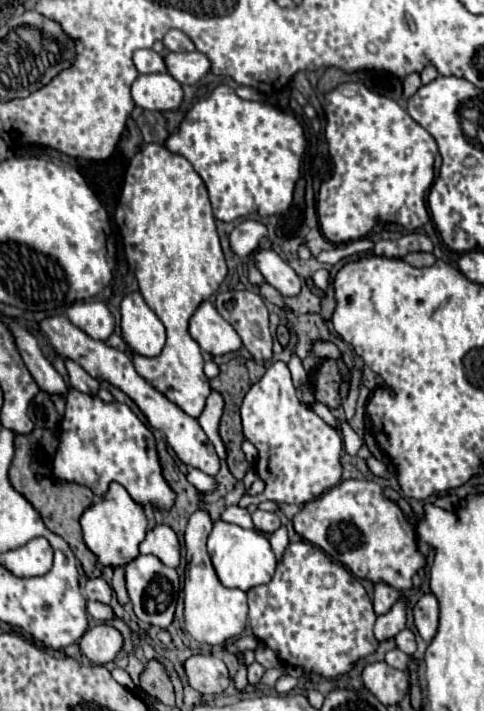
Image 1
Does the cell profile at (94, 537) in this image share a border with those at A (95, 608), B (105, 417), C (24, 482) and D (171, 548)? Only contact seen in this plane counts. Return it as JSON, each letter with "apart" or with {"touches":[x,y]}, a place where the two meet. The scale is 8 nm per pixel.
{"A":"apart","B":{"touches":[125,489]},"C":{"touches":[83,536]},"D":{"touches":[141,542]}}

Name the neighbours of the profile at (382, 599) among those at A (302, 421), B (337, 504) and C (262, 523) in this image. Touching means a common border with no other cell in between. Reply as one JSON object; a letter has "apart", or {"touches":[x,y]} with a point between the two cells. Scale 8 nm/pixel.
{"A":"apart","B":{"touches":[390,586]},"C":"apart"}

